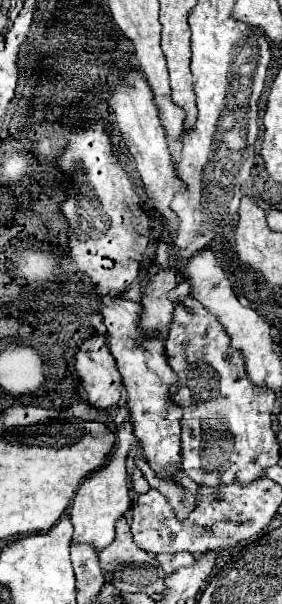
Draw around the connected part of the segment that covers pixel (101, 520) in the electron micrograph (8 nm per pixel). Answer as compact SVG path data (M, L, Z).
M129 416L125 418L125 422L121 424L113 424L115 426L115 438L117 444L113 448L111 460L99 468L97 472L93 472L87 480L83 480L83 484L79 486L79 490L75 492L71 510L69 510L69 518L73 524L73 542L87 542L95 548L95 552L99 552L101 548L109 546L115 538L115 522L125 514L125 510L129 508L129 486L127 486L127 468L125 468L125 460L129 454L129 448L133 444L137 444L135 434L131 432L131 422Z

